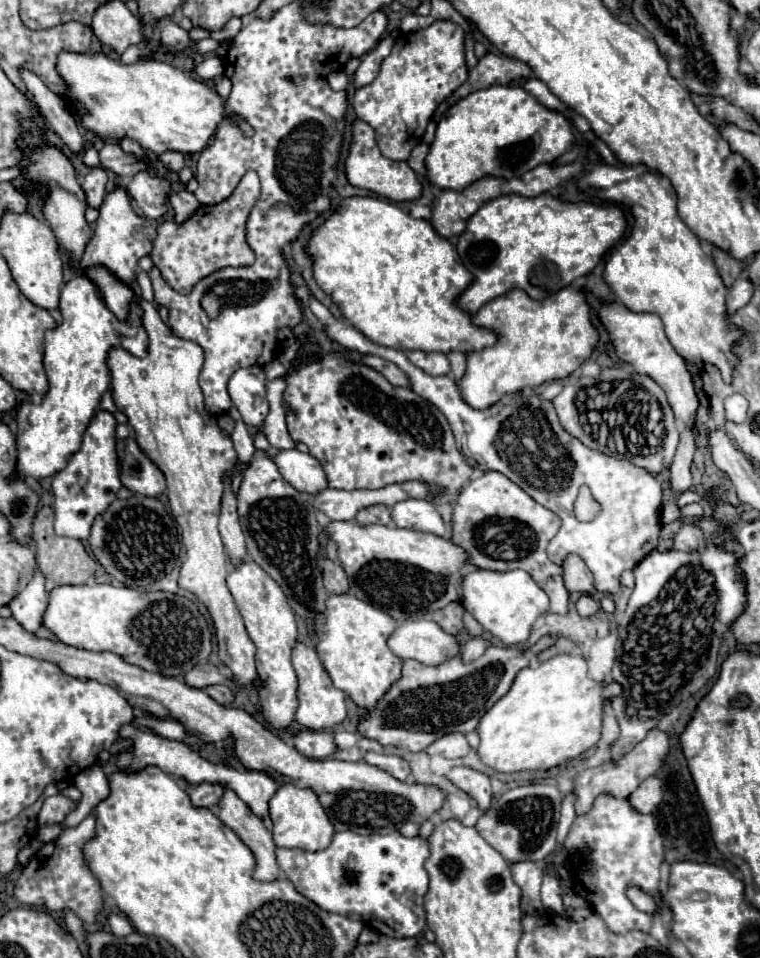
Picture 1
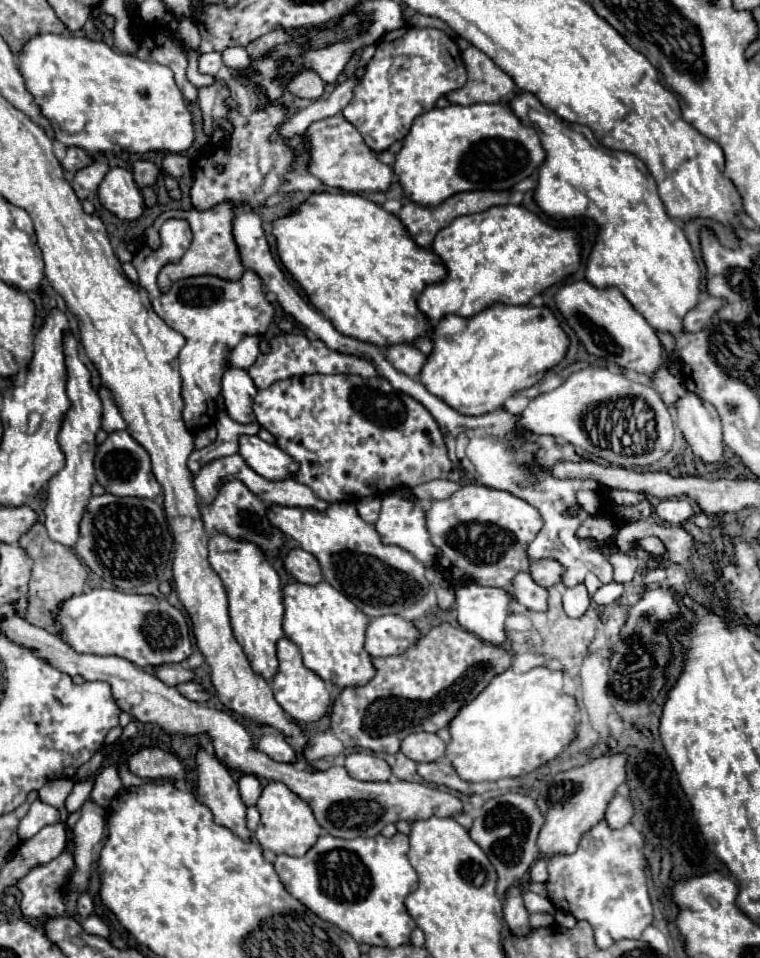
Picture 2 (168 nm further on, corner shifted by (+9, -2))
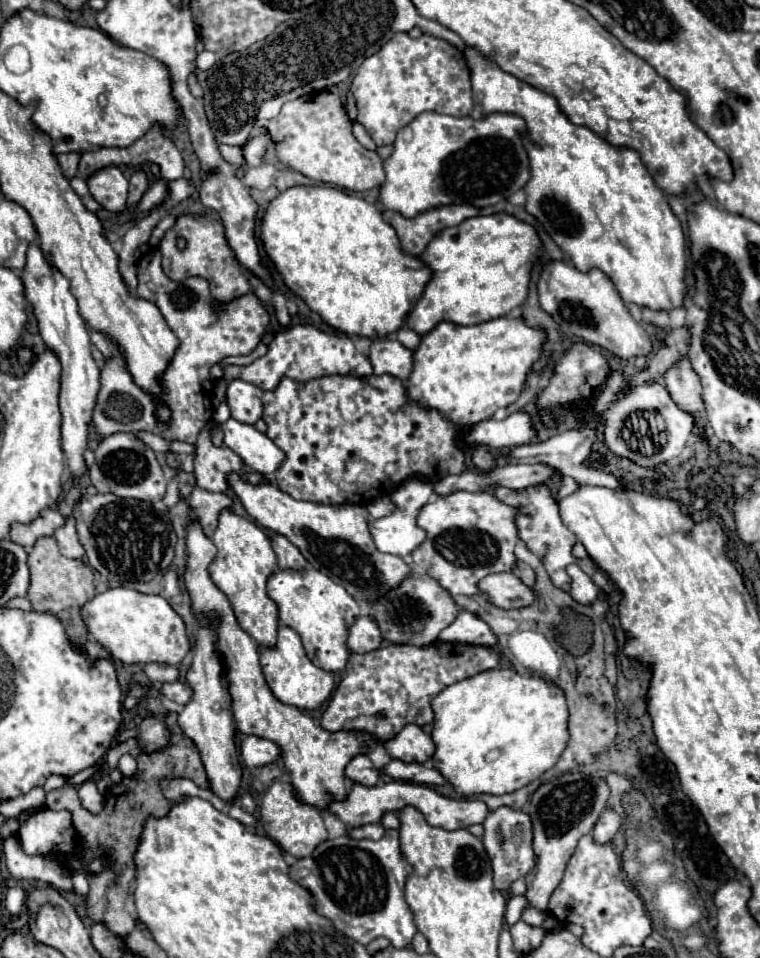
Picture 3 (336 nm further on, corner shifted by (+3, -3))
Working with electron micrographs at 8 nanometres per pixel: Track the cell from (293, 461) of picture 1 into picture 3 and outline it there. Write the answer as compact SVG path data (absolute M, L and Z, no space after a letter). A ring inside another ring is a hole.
M228 418L222 424L222 432L224 444L242 458L244 466L262 476L272 476L284 460L284 452L250 424Z

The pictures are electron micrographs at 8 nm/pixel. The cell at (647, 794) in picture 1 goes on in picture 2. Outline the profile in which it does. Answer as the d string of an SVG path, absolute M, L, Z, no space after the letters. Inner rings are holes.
M616 795L606 811L606 821L610 827L624 827L634 817L634 801L630 795Z

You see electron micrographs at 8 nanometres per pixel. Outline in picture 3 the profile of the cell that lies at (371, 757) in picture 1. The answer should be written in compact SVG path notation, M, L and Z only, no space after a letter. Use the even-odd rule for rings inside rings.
M358 754L346 766L346 778L350 778L356 784L362 784L362 786L374 786L380 778L380 770L374 768L374 764L370 762L370 758L366 754Z

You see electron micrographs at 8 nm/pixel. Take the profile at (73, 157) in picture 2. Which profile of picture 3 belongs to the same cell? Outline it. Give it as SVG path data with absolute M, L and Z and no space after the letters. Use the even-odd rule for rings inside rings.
M68 152L68 154L58 154L58 156L56 156L56 160L58 160L58 164L60 164L60 168L62 168L64 176L66 176L68 180L72 180L72 178L76 176L80 156L78 156L76 152Z

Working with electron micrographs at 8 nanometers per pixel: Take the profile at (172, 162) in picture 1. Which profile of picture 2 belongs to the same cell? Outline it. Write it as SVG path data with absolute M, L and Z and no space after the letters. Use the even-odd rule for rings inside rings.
M136 161L132 165L132 173L134 173L134 179L138 183L138 187L144 187L144 185L154 185L156 179L158 179L158 173L160 173L160 167L152 161Z

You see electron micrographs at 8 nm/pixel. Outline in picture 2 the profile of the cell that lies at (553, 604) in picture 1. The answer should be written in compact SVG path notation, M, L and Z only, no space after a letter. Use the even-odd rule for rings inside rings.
M518 573L512 585L514 585L512 597L518 603L534 611L548 611L548 589L536 585L536 581L528 577L528 573Z

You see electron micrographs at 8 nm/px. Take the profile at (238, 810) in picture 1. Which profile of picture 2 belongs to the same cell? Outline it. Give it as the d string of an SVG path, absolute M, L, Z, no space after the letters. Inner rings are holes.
M202 749L196 755L196 763L198 763L198 799L200 799L200 803L204 803L212 811L214 821L218 825L228 827L232 833L236 833L236 837L248 841L252 837L252 831L246 827L246 805L242 803L242 799L238 795L238 787L230 775L230 771L206 749Z

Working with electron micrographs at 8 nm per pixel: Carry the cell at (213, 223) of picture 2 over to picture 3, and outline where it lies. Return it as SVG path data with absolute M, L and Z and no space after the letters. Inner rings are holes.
M180 216L176 226L170 228L164 238L160 240L160 252L162 252L162 270L172 280L186 280L188 276L202 276L210 280L210 292L214 296L214 302L226 304L234 298L246 296L250 292L250 284L246 274L238 268L236 258L232 250L228 248L228 242L224 238L224 228L218 220L212 220L208 216ZM186 238L186 248L180 250L176 240Z

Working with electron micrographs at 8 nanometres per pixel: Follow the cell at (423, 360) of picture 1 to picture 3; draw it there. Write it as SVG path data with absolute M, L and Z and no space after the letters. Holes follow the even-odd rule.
M396 338L374 340L368 358L374 366L376 376L390 374L400 380L406 380L412 372L412 352L404 348Z

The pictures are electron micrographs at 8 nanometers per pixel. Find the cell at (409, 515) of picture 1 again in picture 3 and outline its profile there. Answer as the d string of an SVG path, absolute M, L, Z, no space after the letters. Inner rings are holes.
M410 478L410 480L402 482L402 486L394 492L394 500L396 500L398 508L390 516L370 520L370 524L368 524L370 536L380 552L406 556L406 554L412 554L412 550L416 550L424 542L426 532L422 528L418 528L416 516L418 516L420 508L430 500L432 494L434 494L434 486L432 486L432 482L426 482L426 478Z

